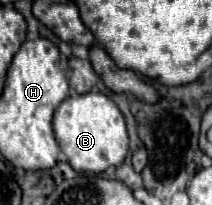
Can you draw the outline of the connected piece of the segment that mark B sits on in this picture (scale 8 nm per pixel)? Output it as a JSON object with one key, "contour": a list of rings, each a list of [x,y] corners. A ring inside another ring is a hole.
{"contour":[[[100,92],[72,94],[54,112],[54,134],[68,162],[78,172],[100,174],[108,166],[118,166],[128,154],[128,132],[116,102]]]}

